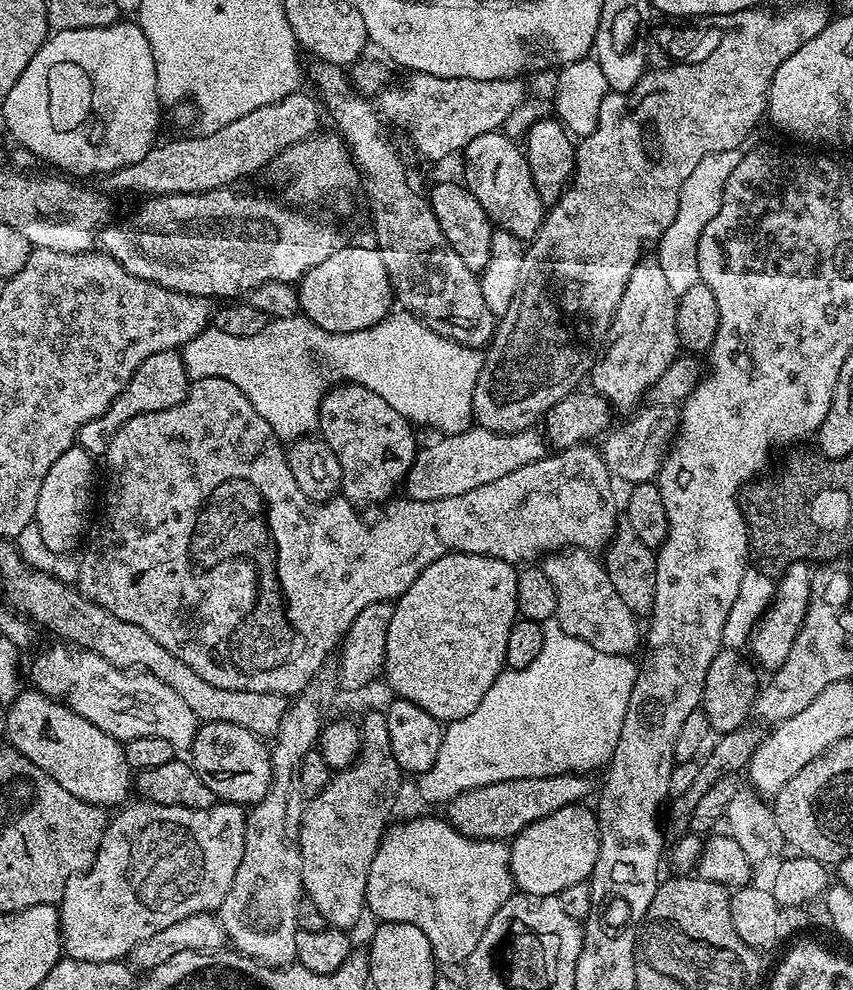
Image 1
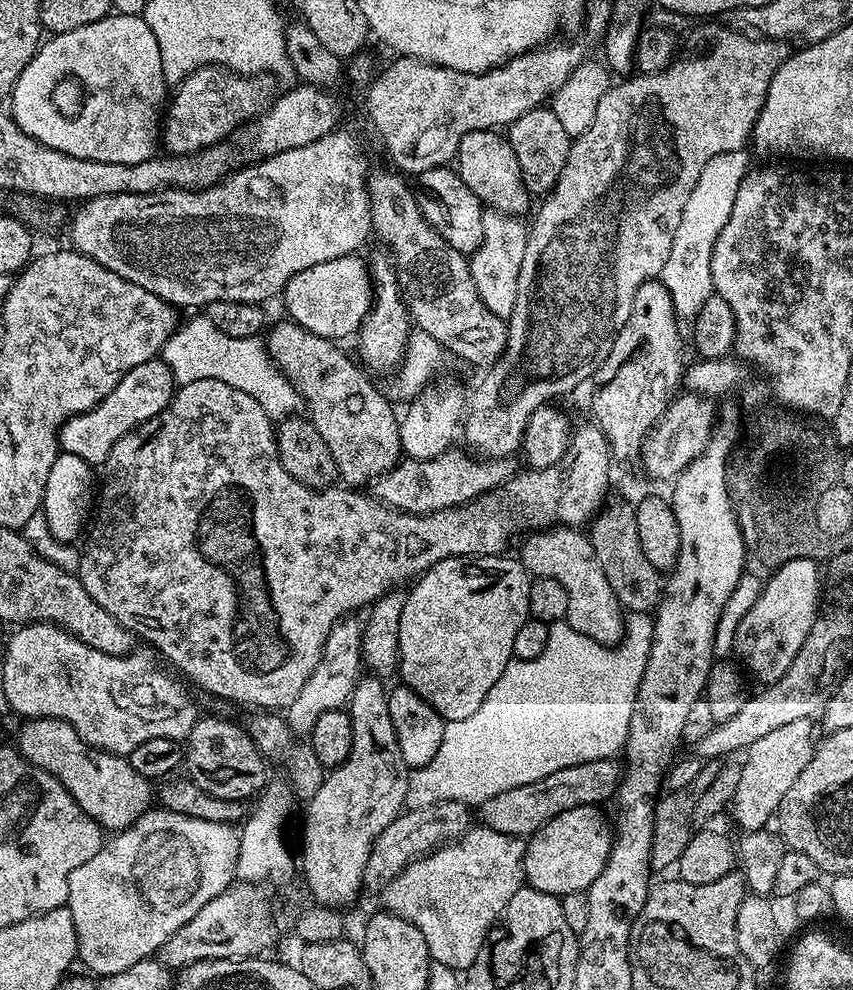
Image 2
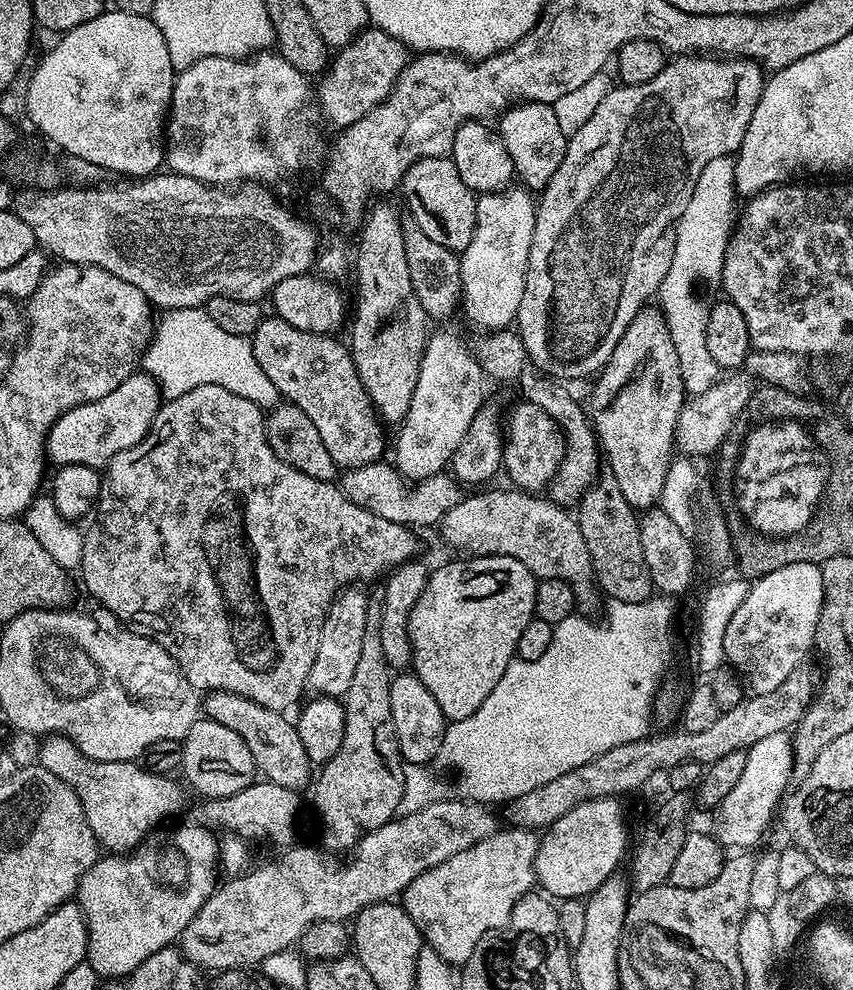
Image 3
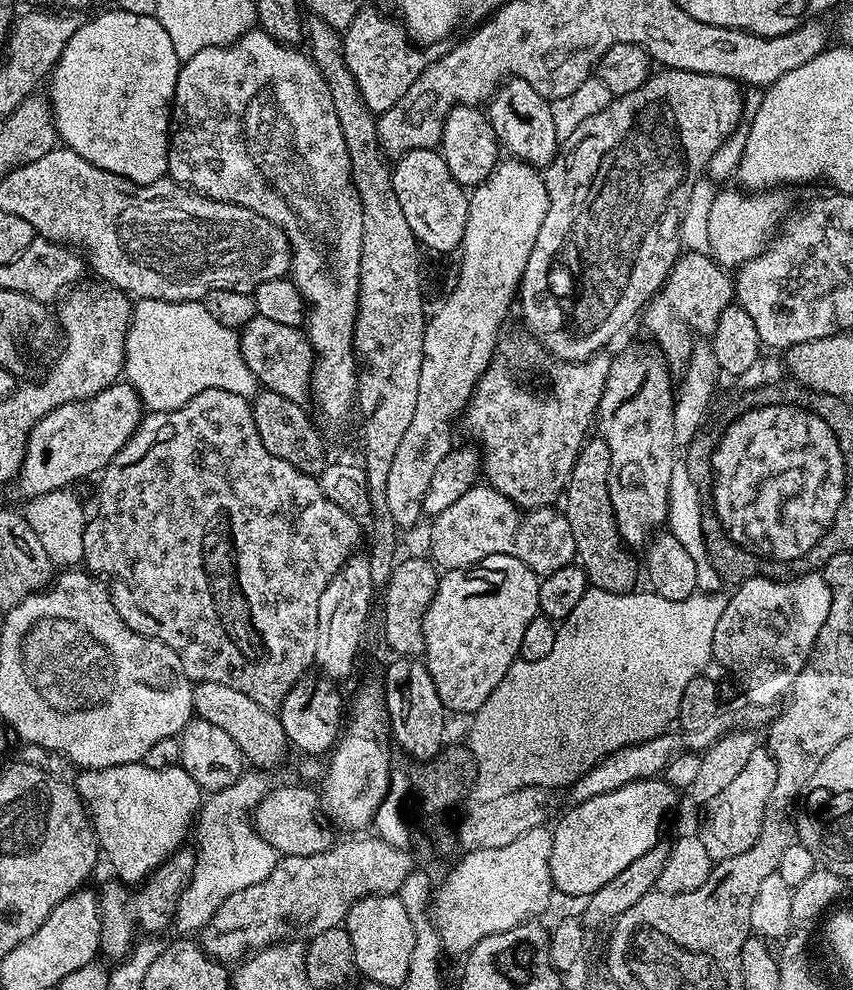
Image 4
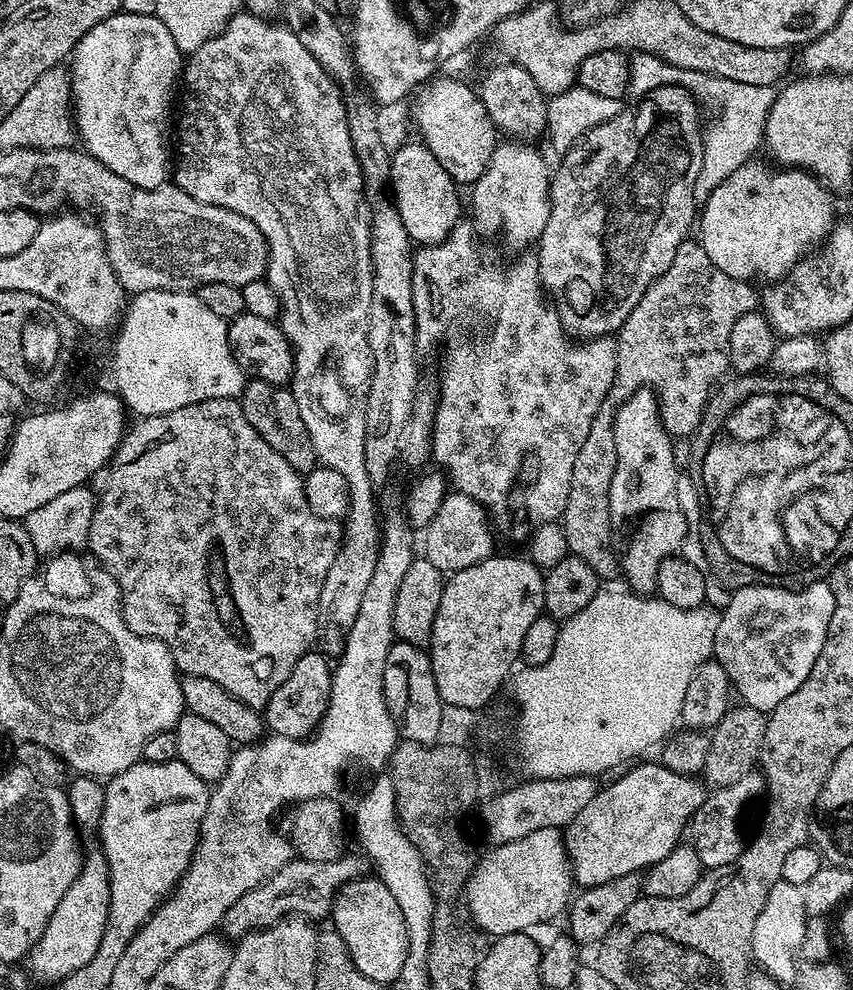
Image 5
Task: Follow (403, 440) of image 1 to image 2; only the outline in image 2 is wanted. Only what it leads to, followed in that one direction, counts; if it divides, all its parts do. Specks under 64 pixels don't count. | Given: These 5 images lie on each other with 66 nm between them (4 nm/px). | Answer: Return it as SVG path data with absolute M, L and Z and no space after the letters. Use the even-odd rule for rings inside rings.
M287 318L281 320L281 324L276 324L273 328L271 325L267 329L268 355L272 357L276 367L287 376L289 382L296 385L296 391L302 397L303 407L308 407L307 419L311 420L318 434L322 434L322 442L330 446L330 454L334 454L337 477L348 486L371 485L372 481L377 480L383 472L395 468L402 459L398 412L392 409L391 402L372 385L373 377L363 367L358 368L340 349L343 347L337 341L310 334L305 328L299 328Z

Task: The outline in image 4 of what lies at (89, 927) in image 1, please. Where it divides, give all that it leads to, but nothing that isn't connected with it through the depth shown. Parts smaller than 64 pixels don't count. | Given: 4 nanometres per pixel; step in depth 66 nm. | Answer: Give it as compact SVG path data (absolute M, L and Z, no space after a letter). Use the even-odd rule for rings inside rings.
M181 847L179 852L172 853L142 886L135 889L136 896L132 896L133 889L123 882L111 882L104 889L99 889L100 902L100 950L99 955L112 962L119 962L132 951L137 939L136 927L140 927L144 934L160 934L164 927L173 923L176 914L176 903L184 888L192 880L192 871L196 865L196 853L191 847Z

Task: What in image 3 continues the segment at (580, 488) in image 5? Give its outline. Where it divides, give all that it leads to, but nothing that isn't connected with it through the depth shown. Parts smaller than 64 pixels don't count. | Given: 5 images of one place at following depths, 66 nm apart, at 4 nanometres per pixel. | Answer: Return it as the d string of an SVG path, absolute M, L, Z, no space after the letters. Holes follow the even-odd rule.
M610 470L597 475L595 482L580 497L574 515L582 530L586 550L590 550L592 575L599 591L603 595L605 592L608 600L618 602L646 602L653 599L650 570L646 566L646 558L642 558L638 516L626 498L622 498L622 490L618 490L618 482Z

